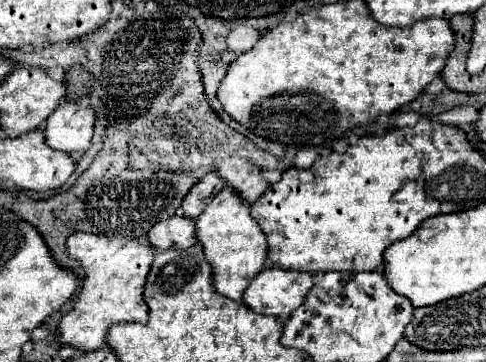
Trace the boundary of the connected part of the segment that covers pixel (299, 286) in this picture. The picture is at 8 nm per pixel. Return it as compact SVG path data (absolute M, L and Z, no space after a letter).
M268 267L252 279L250 287L244 291L244 303L256 313L286 319L294 307L302 305L302 299L306 299L306 291L310 291L312 283L314 275L306 275L304 271L282 271L282 267Z

